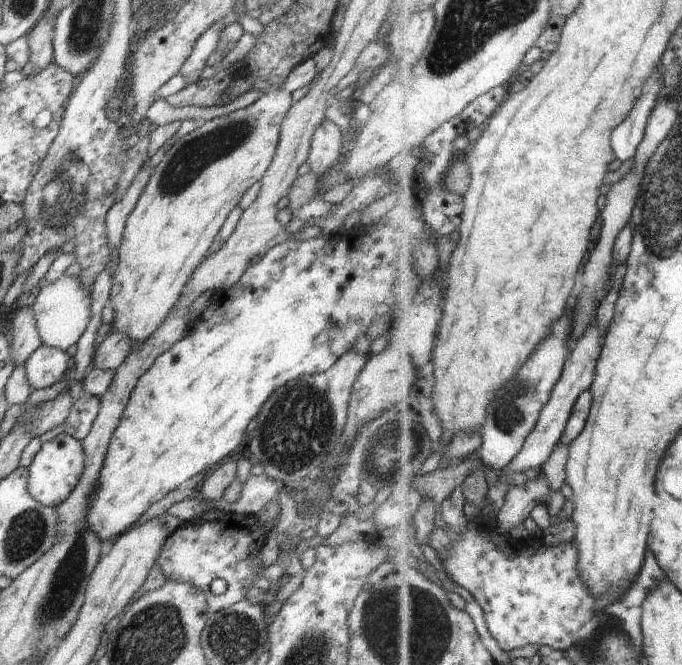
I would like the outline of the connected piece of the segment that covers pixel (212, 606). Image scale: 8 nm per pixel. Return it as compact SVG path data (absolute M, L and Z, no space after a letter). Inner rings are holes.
M221 512L221 519L214 520L214 522L204 522L204 524L186 523L176 528L164 542L160 558L158 558L158 566L160 566L167 581L190 582L192 586L196 586L196 588L202 590L204 596L206 596L210 614L225 610L245 600L248 591L256 584L259 584L258 570L263 568L263 566L261 558L258 558L258 554L261 554L261 549L266 544L268 528L270 526L262 524L254 516L223 512ZM216 579L226 582L226 591L218 596L212 594L210 590L212 581Z

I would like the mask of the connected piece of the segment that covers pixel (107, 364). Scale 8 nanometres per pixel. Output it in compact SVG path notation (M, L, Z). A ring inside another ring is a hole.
M115 330L102 340L99 340L91 367L100 370L116 371L132 352L130 338L126 334L120 334Z

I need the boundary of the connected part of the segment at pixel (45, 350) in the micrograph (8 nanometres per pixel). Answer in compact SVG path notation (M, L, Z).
M42 344L24 364L24 372L28 384L39 390L62 381L71 367L71 353Z

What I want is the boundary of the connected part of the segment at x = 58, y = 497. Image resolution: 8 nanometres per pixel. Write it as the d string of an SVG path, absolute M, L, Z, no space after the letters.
M61 433L50 442L42 444L42 448L34 456L34 460L27 470L29 494L39 504L54 509L60 502L64 502L70 496L84 471L82 441Z

